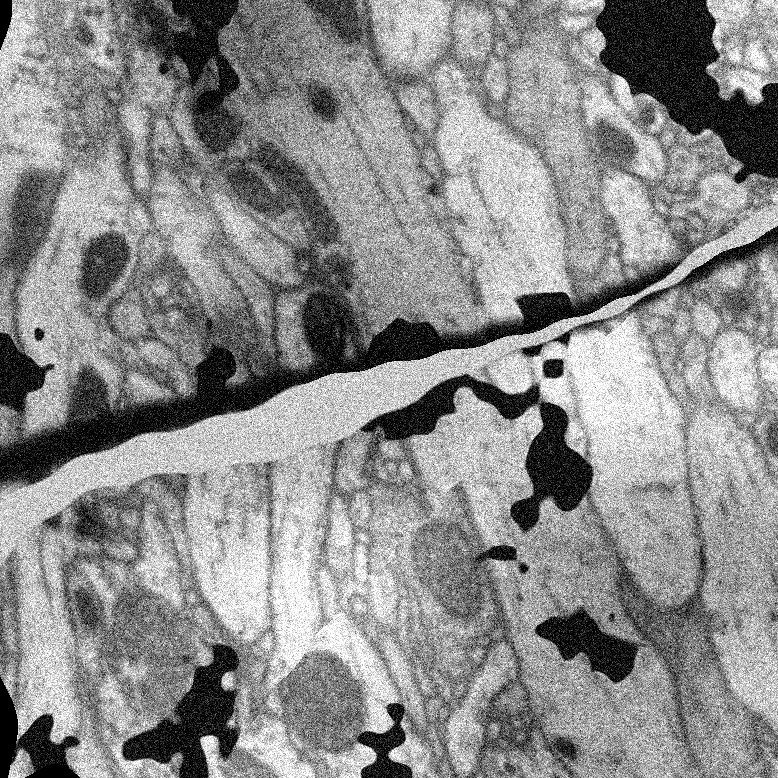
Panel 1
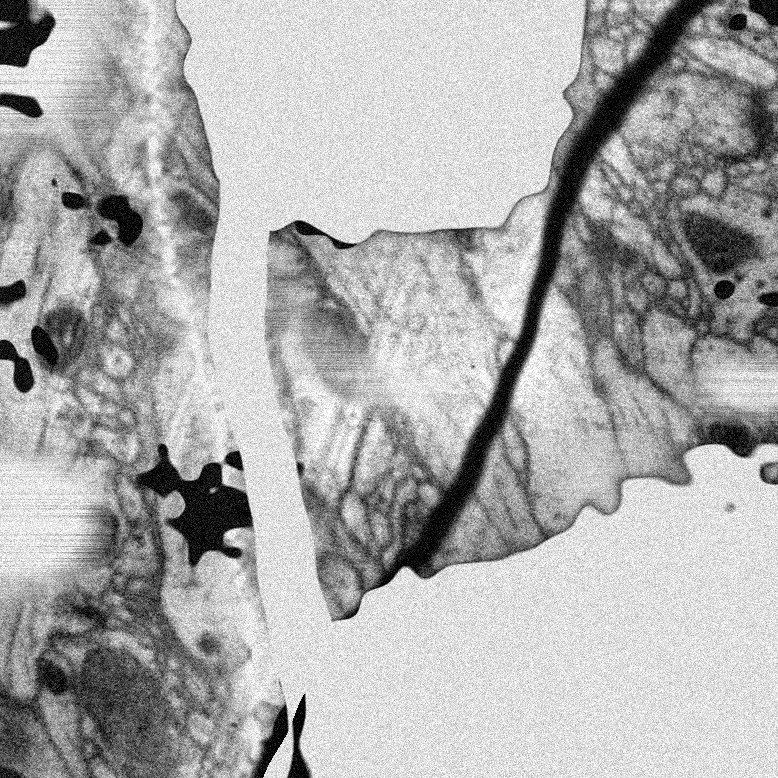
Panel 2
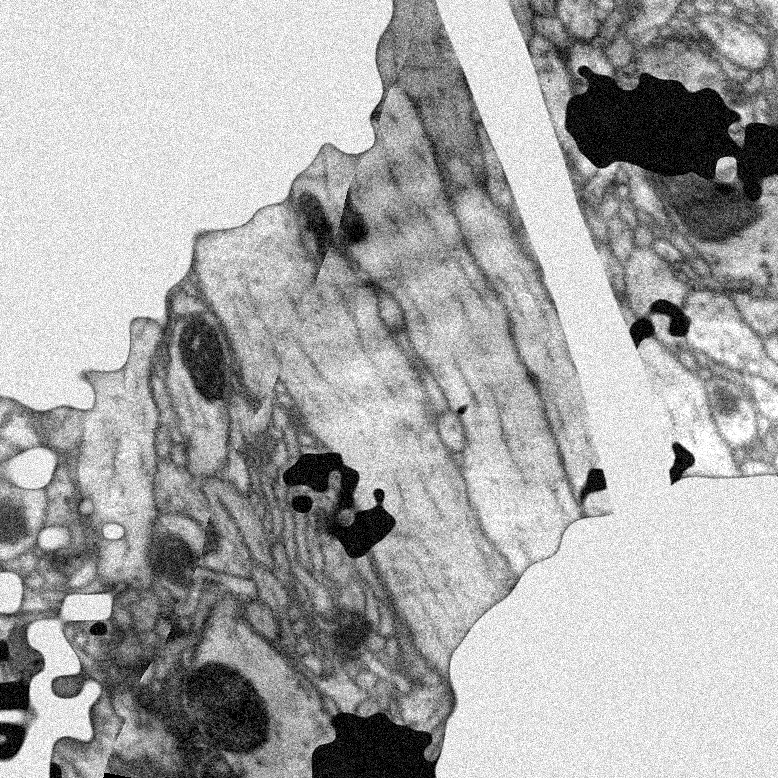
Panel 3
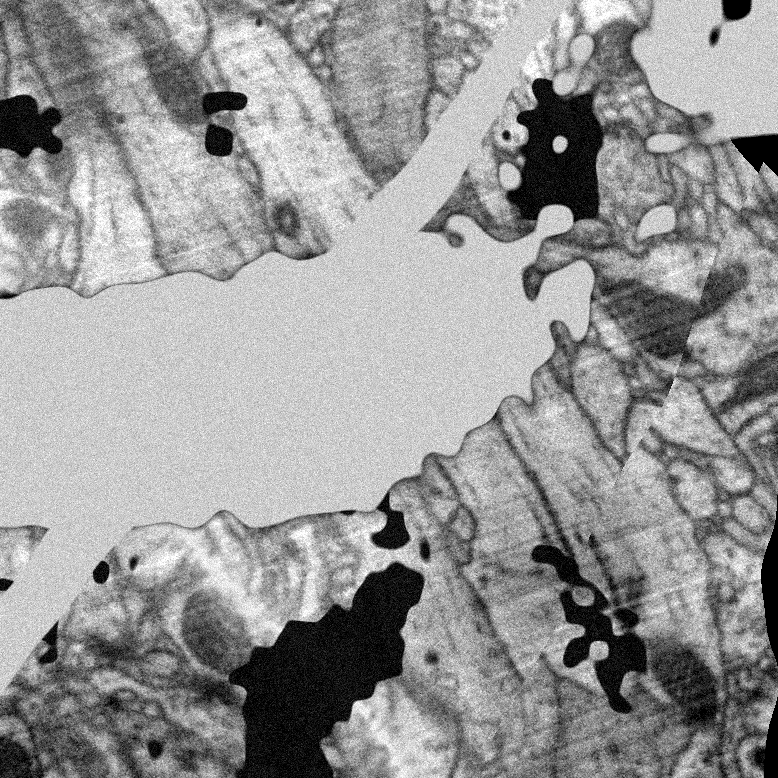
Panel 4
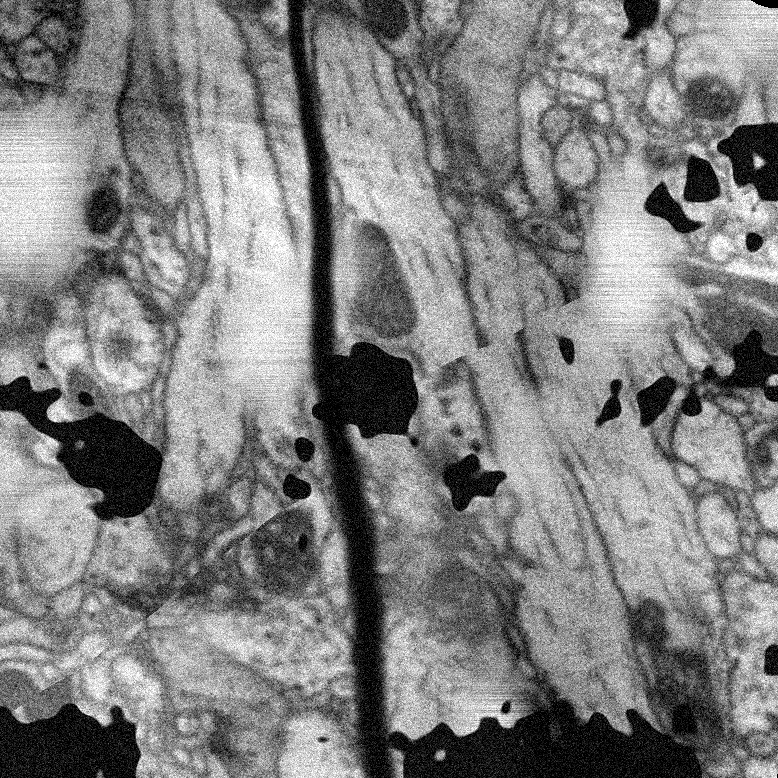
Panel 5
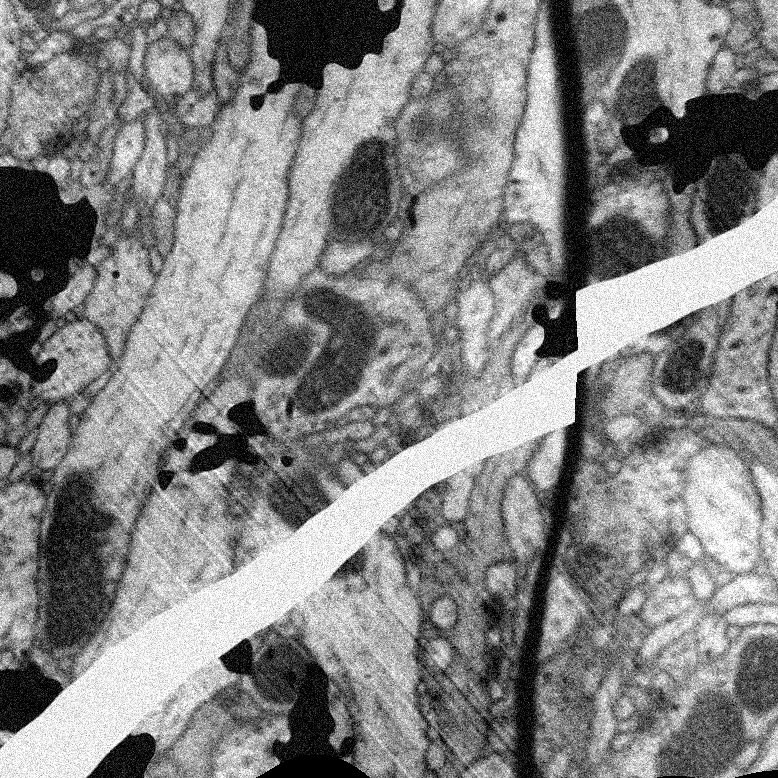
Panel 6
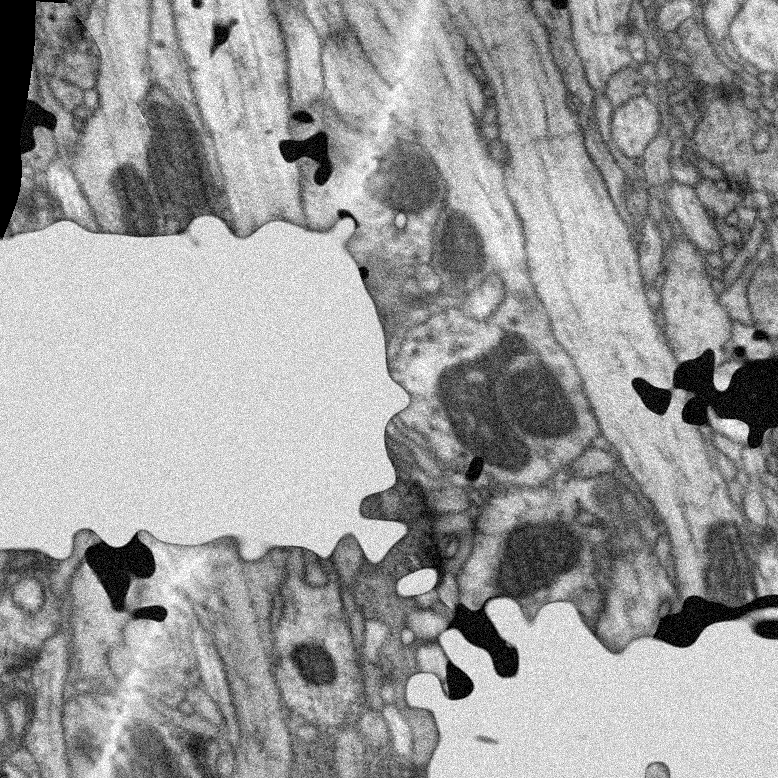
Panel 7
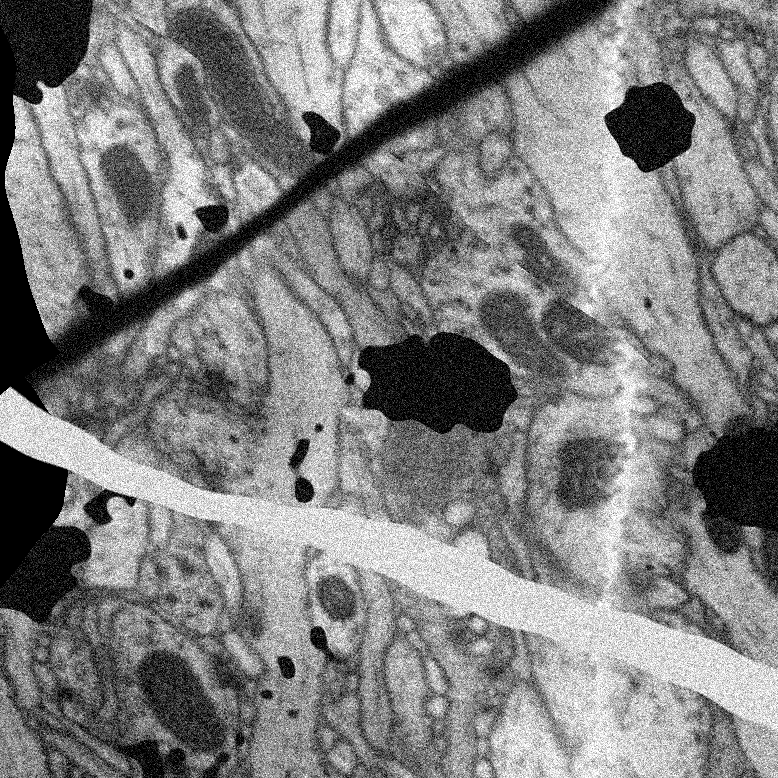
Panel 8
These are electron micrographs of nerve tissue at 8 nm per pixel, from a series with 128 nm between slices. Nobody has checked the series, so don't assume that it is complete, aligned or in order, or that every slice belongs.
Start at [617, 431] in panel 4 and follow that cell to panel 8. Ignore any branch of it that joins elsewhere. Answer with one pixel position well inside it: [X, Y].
[717, 196]

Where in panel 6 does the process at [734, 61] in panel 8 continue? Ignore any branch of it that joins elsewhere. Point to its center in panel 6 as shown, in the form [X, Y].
[104, 111]

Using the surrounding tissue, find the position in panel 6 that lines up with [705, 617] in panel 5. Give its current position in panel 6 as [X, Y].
[57, 529]

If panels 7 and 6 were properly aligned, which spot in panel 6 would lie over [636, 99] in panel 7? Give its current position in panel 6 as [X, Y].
[166, 46]

